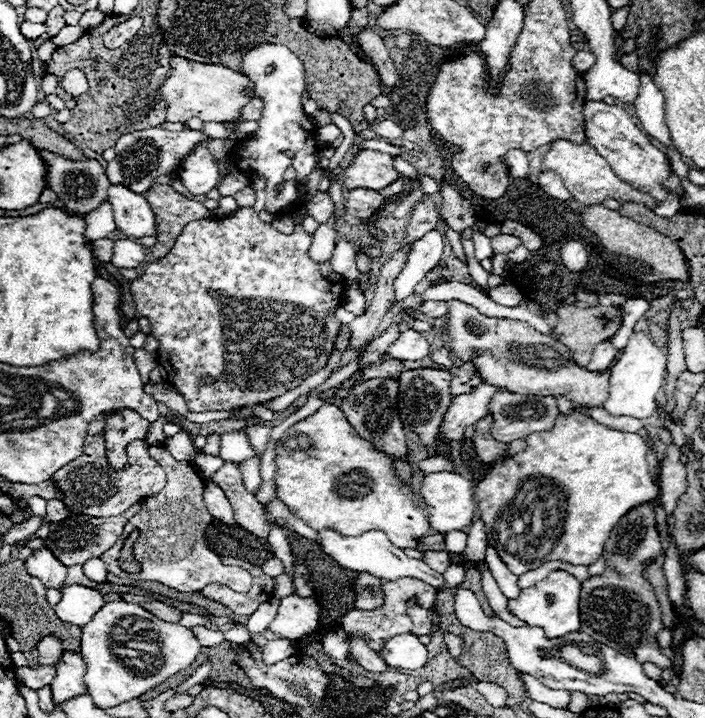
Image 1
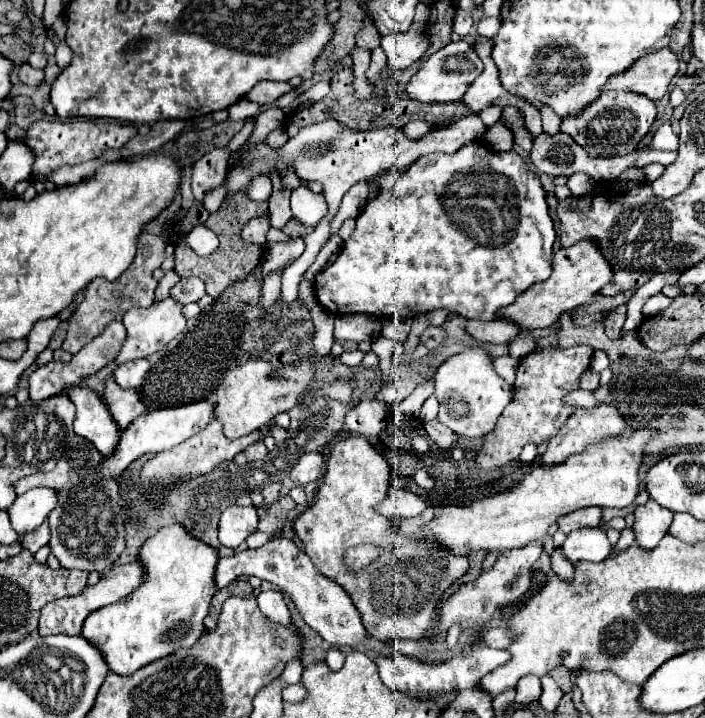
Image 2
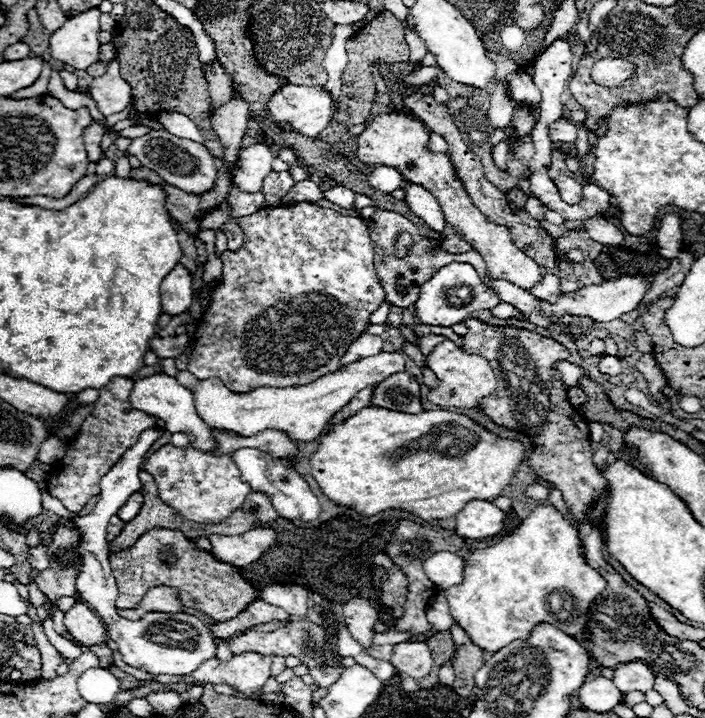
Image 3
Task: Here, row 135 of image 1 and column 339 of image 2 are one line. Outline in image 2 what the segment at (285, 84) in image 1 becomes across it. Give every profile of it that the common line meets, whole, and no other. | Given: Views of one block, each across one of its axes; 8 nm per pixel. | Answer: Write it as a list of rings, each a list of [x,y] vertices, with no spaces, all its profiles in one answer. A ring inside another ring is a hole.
[[[476,140],[464,148],[460,148],[454,154],[428,154],[416,160],[408,170],[404,172],[384,172],[376,178],[376,194],[368,200],[362,214],[356,218],[356,230],[352,236],[344,242],[338,258],[334,264],[330,264],[326,270],[322,270],[316,276],[316,298],[318,304],[324,306],[334,316],[344,314],[368,314],[368,316],[402,316],[412,318],[420,312],[430,312],[438,308],[446,308],[450,312],[456,312],[468,320],[494,320],[498,312],[506,306],[510,306],[518,294],[522,294],[526,288],[530,288],[536,282],[546,280],[552,274],[552,246],[556,240],[556,228],[554,220],[550,216],[550,208],[546,202],[546,190],[542,188],[540,178],[528,168],[528,164],[522,160],[522,156],[514,150],[508,152],[496,152],[488,148],[482,140]]]

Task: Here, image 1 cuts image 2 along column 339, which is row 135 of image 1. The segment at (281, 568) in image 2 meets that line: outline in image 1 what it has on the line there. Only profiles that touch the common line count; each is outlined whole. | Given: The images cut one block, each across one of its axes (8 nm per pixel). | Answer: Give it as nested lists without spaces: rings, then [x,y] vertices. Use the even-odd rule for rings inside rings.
[[[586,100],[582,114],[584,114],[586,144],[596,148],[596,152],[612,166],[612,170],[616,170],[616,174],[620,178],[624,178],[626,182],[632,182],[634,186],[642,188],[644,192],[650,192],[654,198],[664,200],[658,208],[654,208],[654,212],[658,216],[672,218],[672,214],[678,214],[678,210],[680,210],[678,196],[676,194],[666,196],[666,190],[662,188],[662,180],[670,174],[668,158],[664,152],[660,152],[656,146],[650,144],[648,136],[640,128],[636,128],[636,124],[630,120],[626,110],[618,108],[618,106],[608,106],[604,102]]]

